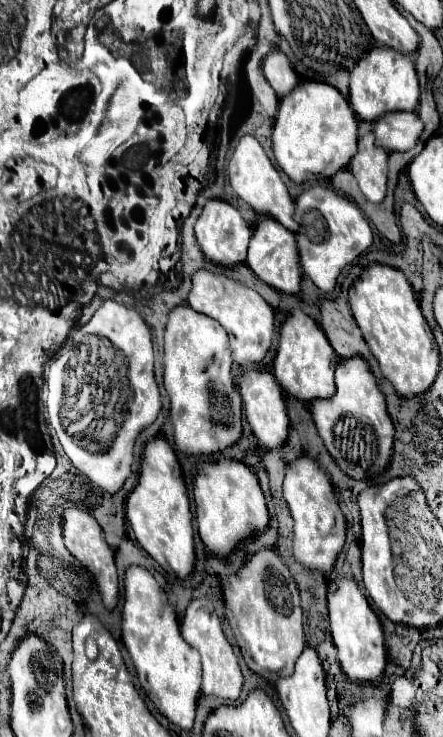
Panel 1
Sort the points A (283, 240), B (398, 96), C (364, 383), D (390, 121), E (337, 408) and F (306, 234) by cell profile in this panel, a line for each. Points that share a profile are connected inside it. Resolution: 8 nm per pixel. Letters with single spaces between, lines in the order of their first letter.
A
B
C E
D
F

